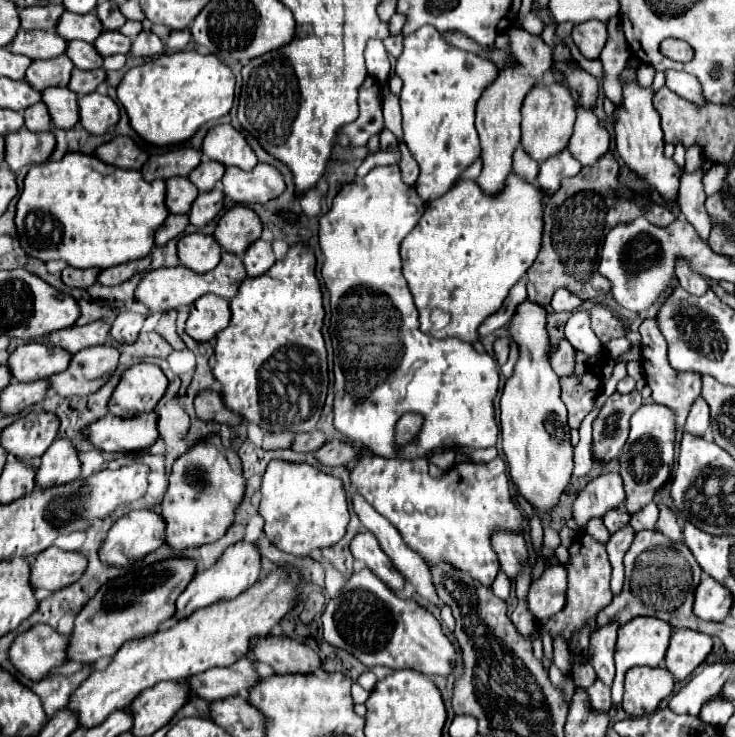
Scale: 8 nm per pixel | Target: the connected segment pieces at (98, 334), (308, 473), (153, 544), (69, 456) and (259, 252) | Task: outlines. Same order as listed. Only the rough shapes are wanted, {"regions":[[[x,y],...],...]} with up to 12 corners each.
{"regions":[[[95,321],[49,335],[47,345],[71,355],[103,345],[109,325]],[[271,461],[259,515],[267,539],[307,557],[349,523],[339,479]],[[135,509],[109,529],[99,559],[127,567],[165,541],[165,521]],[[57,439],[41,457],[37,489],[71,483],[81,463],[67,439]],[[251,243],[243,255],[249,277],[263,275],[275,263],[271,243]]]}

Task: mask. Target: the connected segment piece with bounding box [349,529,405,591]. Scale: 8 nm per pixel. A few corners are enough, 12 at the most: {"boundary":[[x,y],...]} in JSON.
{"boundary":[[371,531],[353,537],[353,557],[363,561],[393,591],[405,579],[381,551]]}

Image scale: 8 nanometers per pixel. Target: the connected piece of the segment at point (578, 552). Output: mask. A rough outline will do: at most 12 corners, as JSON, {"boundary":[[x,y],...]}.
{"boundary":[[573,543],[567,605],[539,625],[565,639],[613,599],[605,545]]}

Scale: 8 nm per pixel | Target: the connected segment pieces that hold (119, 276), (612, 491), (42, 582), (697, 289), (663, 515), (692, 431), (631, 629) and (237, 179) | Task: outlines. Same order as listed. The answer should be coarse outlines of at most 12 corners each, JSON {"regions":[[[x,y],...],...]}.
{"regions":[[[151,257],[121,263],[99,273],[101,285],[121,285],[143,273]],[[605,473],[585,485],[573,505],[577,525],[625,501],[623,481]],[[49,547],[31,561],[29,583],[59,591],[85,571],[77,551]],[[683,257],[675,259],[675,275],[685,291],[703,295],[705,277]],[[659,505],[657,531],[681,541],[681,525],[667,505]],[[703,397],[691,407],[683,433],[703,437],[709,405]],[[635,617],[617,629],[613,703],[623,697],[625,671],[657,667],[671,625]],[[267,163],[227,167],[221,185],[235,203],[267,203],[285,191]]]}

